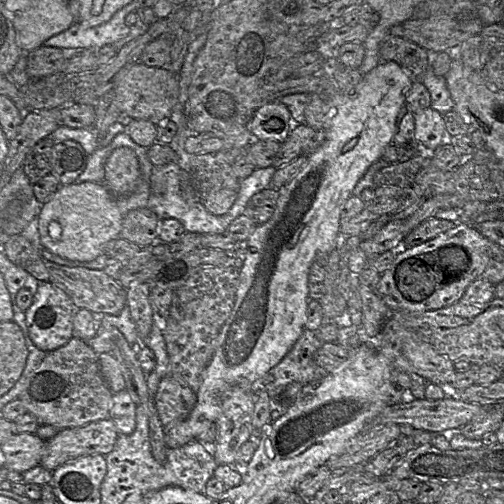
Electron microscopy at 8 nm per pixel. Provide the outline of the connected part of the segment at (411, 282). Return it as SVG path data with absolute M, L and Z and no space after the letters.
M461 222L422 244L412 247L402 246L396 251L390 267L381 274L377 293L391 312L423 313L449 307L460 301L473 281L481 279L488 264L489 242L490 240L483 236L474 224Z

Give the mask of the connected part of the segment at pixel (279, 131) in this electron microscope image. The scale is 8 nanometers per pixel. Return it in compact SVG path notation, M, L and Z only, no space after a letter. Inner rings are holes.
M275 100L260 106L255 111L248 128L254 140L282 143L295 125L289 109Z

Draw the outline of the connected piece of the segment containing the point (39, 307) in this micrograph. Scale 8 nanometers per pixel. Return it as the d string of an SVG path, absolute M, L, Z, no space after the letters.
M39 282L32 304L25 311L25 322L31 341L47 353L66 345L73 337L74 314L75 306L65 291L53 283Z

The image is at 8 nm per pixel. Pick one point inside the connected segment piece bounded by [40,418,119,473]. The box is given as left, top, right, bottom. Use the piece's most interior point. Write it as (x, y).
(96, 438)

